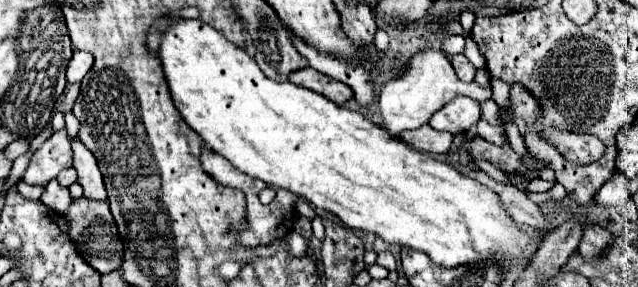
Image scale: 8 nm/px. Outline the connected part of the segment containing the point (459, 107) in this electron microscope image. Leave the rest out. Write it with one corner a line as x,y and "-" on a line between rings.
458,96
452,102
448,102
444,108
440,108
432,118
430,118
430,126
434,130
444,130
450,134
460,134
466,132
468,128
472,128
482,116
482,108
476,100
466,98
466,96

